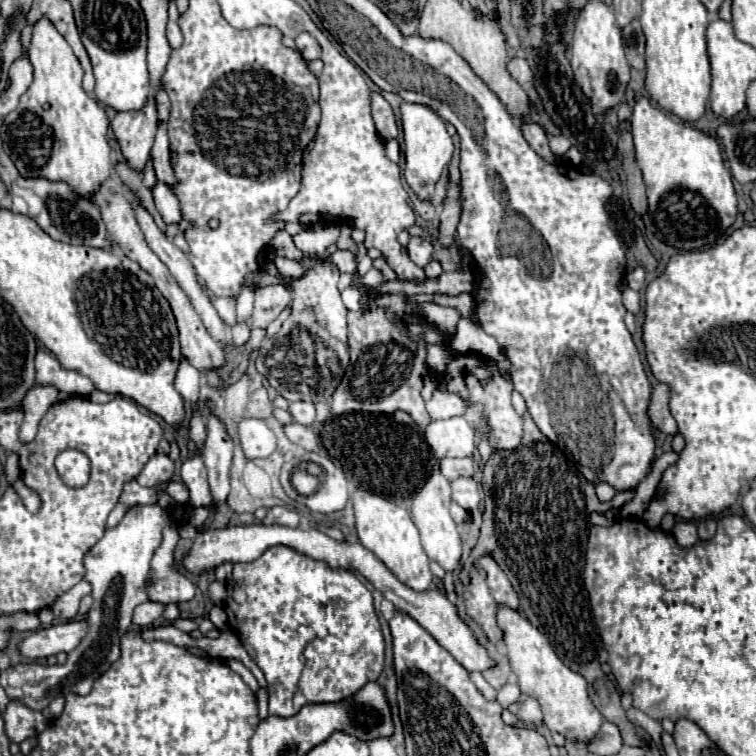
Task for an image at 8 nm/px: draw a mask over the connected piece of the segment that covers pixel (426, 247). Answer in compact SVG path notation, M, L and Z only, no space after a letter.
M415 236L409 244L407 244L407 248L409 248L409 256L411 256L411 260L417 264L417 266L427 266L431 260L433 260L433 246L429 244L429 242L425 242L423 238L419 238L419 236Z

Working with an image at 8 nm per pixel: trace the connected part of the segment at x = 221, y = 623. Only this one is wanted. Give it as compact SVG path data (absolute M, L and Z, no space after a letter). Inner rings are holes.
M215 605L208 614L208 618L213 622L215 628L221 632L228 625L227 614L222 606Z

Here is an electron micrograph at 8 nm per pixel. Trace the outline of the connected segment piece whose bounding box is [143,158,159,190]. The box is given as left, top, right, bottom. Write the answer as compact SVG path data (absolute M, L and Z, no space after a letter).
M149 158L149 162L147 162L147 166L145 166L145 170L143 170L143 184L149 188L149 190L153 190L153 186L157 184L159 180L157 180L157 176L155 176L155 168L153 168L153 158Z

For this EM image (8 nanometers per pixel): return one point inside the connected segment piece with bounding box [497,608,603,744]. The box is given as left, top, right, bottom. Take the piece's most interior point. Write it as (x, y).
(562, 693)

